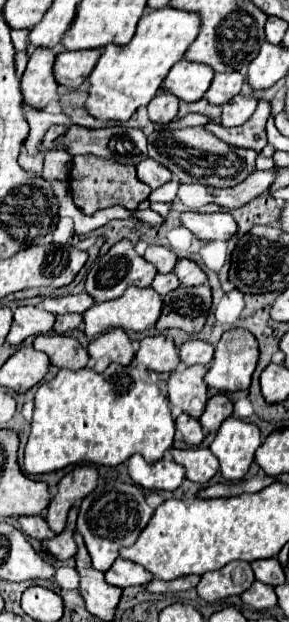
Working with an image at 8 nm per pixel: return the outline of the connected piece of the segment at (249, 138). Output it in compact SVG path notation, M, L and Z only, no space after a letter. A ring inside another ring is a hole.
M261 100L257 104L257 110L253 112L253 116L237 128L225 128L221 124L205 124L204 128L231 146L251 148L255 152L261 152L263 146L267 144L265 122L267 122L269 114L271 114L271 104Z

